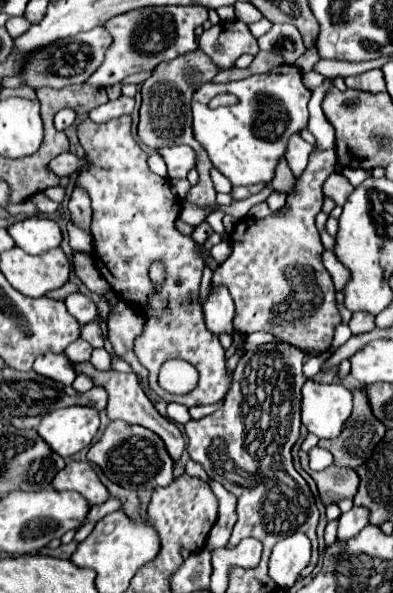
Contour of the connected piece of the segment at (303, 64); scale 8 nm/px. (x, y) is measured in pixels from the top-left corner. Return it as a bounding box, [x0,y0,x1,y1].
[295,47,321,73]

